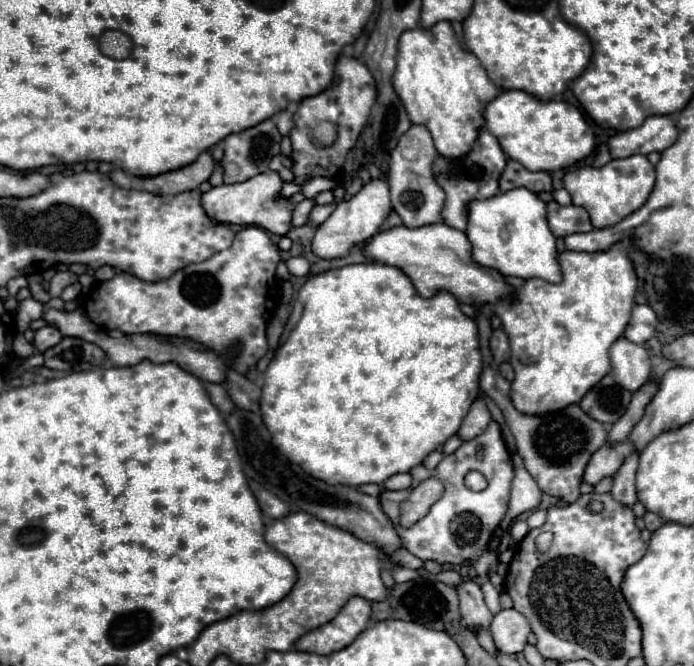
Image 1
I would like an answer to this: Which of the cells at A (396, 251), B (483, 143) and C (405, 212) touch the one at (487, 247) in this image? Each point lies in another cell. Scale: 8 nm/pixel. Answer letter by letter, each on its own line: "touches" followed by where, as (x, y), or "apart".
A: touches (477, 261)
B: touches (473, 201)
C: apart

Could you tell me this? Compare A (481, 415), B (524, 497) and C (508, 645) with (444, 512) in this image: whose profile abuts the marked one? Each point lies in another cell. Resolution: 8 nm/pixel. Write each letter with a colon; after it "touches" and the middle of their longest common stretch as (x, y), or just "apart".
A: touches (479, 435)
B: touches (510, 489)
C: apart

